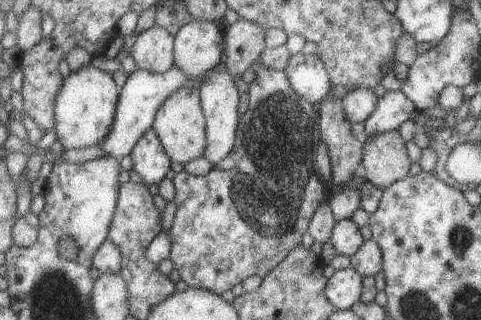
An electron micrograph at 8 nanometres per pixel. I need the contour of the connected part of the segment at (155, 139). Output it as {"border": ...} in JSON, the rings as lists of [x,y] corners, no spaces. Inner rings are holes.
{"border":[[[154,127],[143,135],[131,157],[134,161],[133,170],[142,177],[147,186],[161,187],[166,181],[165,175],[171,170],[172,160]]]}

